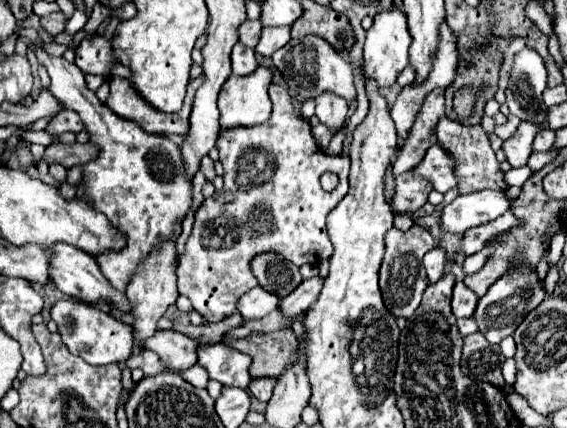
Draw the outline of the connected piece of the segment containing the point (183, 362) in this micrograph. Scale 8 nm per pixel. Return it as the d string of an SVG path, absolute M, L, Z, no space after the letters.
M157 330L145 340L145 348L157 352L169 368L181 372L197 362L199 342L177 330Z

